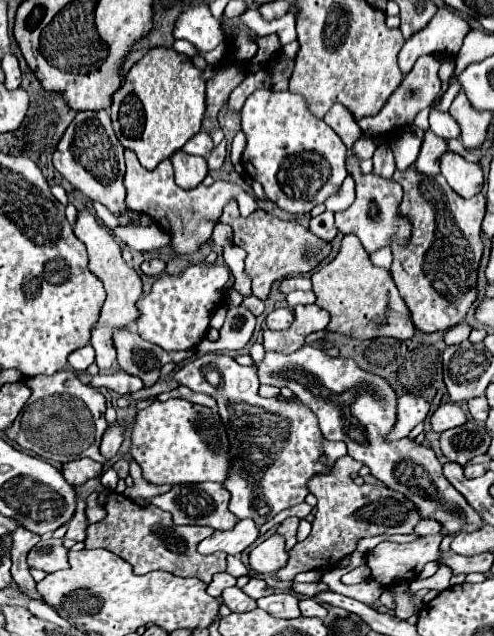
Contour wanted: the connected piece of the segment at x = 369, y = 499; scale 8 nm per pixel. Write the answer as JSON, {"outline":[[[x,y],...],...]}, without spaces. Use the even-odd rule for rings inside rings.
{"outline":[[[346,455],[334,466],[334,472],[326,476],[314,476],[310,480],[310,492],[318,498],[316,516],[312,522],[312,532],[304,542],[296,542],[290,550],[290,558],[284,568],[276,572],[278,580],[294,580],[296,574],[306,570],[334,570],[349,564],[358,540],[368,536],[394,536],[394,534],[414,534],[414,526],[422,520],[418,508],[400,492],[384,484],[356,484],[351,474],[358,473],[361,462]]]}

